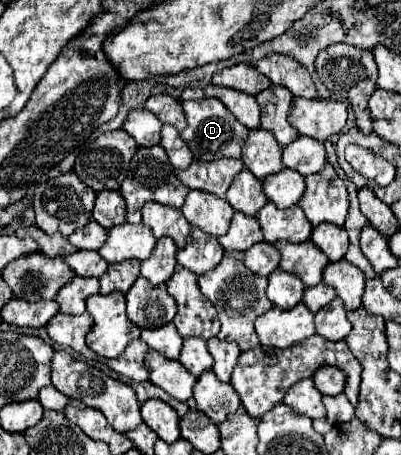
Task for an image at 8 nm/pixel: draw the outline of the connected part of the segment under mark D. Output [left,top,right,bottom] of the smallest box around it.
[181,99,249,161]

